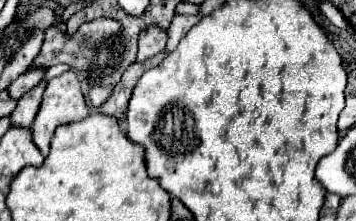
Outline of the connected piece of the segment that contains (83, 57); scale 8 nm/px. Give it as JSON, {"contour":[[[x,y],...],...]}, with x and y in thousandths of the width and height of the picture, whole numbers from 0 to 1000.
{"contour":[[[267,86],[233,104],[211,158],[171,149],[160,122],[126,131],[126,186],[104,267],[81,312],[132,312],[160,285],[188,285],[239,330],[256,258],[267,249],[267,204],[312,158],[329,158],[340,113],[317,86]]]}

